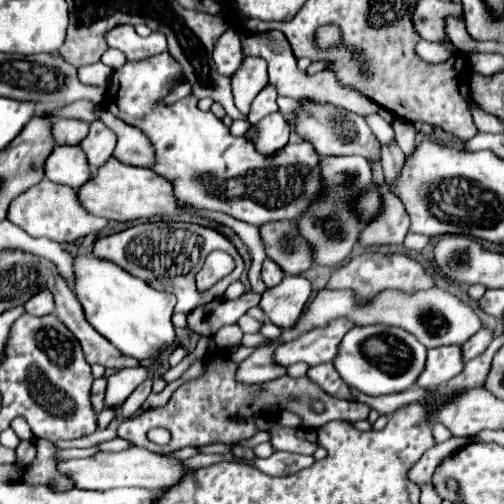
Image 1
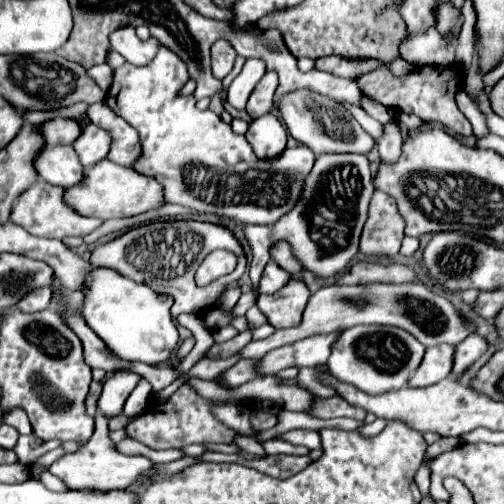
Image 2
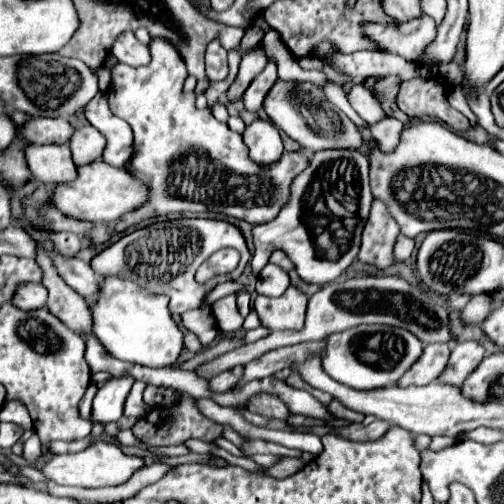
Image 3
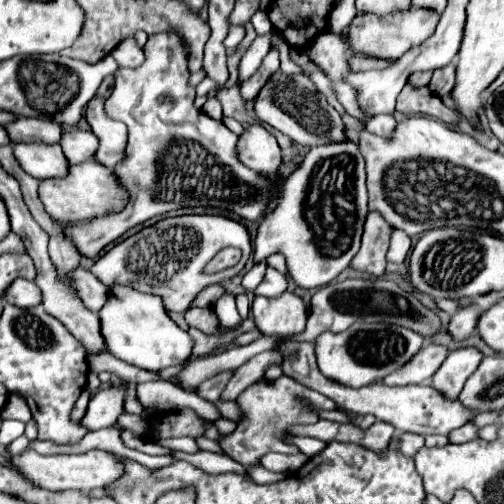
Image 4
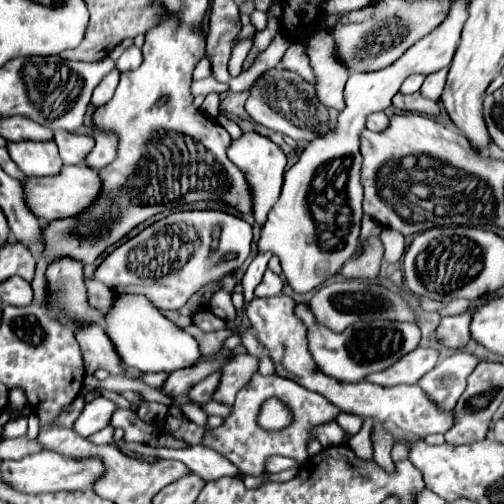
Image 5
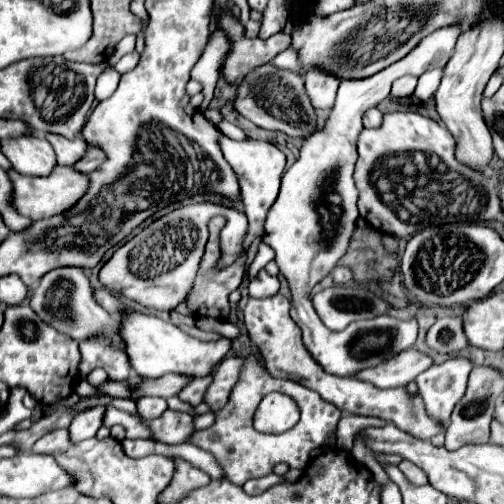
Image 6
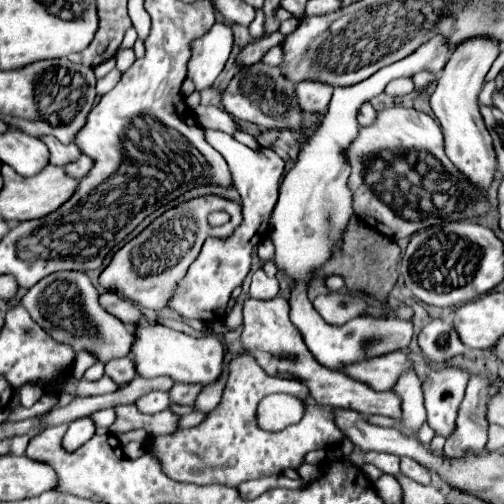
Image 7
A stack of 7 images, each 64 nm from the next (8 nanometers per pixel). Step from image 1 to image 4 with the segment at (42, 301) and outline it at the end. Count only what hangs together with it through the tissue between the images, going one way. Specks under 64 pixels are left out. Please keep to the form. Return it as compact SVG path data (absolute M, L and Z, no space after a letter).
M24 278L16 280L16 284L12 284L12 288L8 288L8 292L4 294L4 298L10 304L18 306L18 308L32 308L32 306L42 304L42 292L40 292L40 288L34 282L24 280Z

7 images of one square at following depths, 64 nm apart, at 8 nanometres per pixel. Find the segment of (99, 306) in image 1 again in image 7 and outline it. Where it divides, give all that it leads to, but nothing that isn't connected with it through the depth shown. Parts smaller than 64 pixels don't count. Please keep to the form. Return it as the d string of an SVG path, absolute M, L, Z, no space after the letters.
M140 324L134 330L134 344L132 344L132 356L136 364L136 372L142 378L158 378L158 376L170 376L176 382L200 382L204 386L212 384L216 376L220 376L224 366L224 346L214 336L202 336L194 338L184 332L160 326L160 324Z

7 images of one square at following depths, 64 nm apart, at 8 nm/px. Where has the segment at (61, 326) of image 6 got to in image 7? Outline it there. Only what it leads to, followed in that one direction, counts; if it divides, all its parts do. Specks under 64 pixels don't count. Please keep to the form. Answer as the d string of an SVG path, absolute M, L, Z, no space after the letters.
M62 270L62 272L48 274L44 280L40 280L22 296L22 306L28 308L32 318L46 332L52 332L52 336L56 336L56 340L60 342L72 344L76 352L84 348L92 348L92 352L100 356L100 362L112 360L112 356L130 354L130 346L134 340L132 328L122 324L116 316L108 314L98 304L98 292L84 272Z

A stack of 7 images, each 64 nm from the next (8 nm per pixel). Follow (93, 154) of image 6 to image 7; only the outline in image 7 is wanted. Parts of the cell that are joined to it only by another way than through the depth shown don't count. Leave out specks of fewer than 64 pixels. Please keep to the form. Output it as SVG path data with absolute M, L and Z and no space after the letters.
M82 156L78 162L68 164L68 166L66 166L66 172L68 172L70 176L84 178L84 176L90 172L90 168L92 168L92 166L94 166L94 160L92 160L90 156Z

